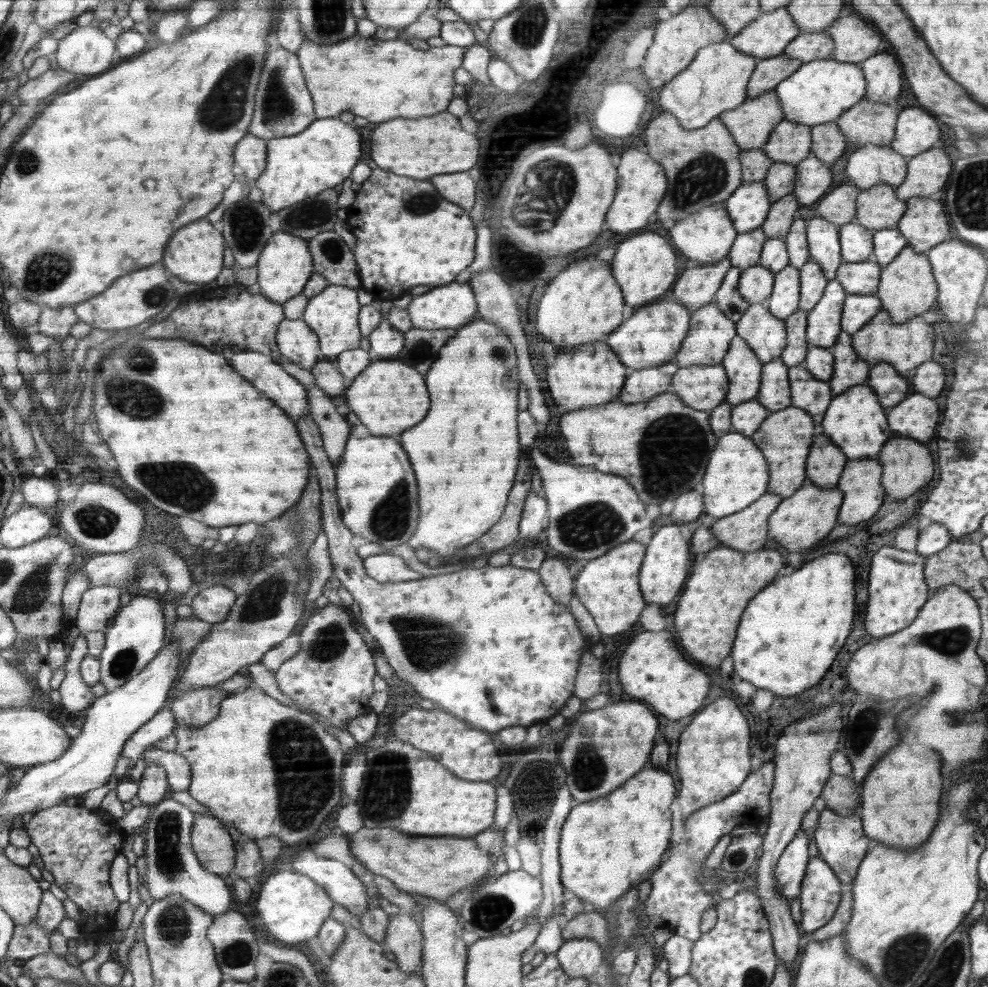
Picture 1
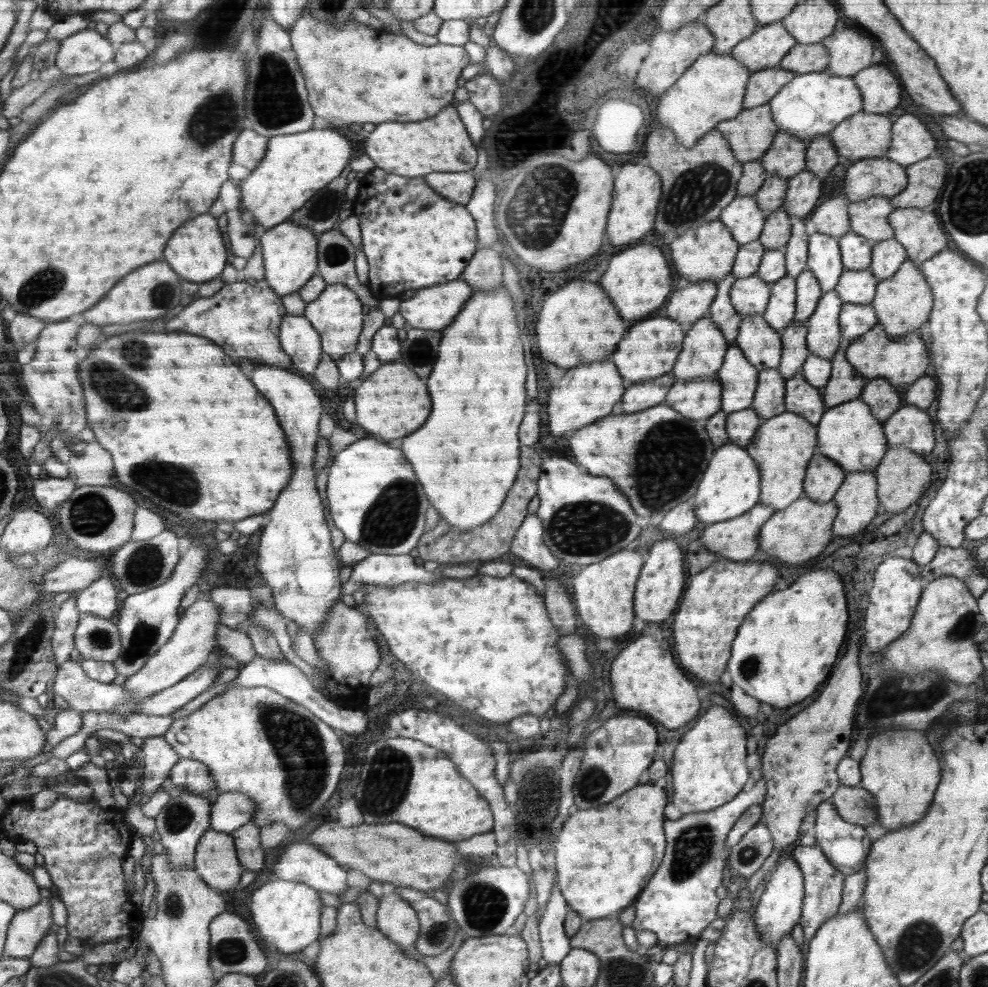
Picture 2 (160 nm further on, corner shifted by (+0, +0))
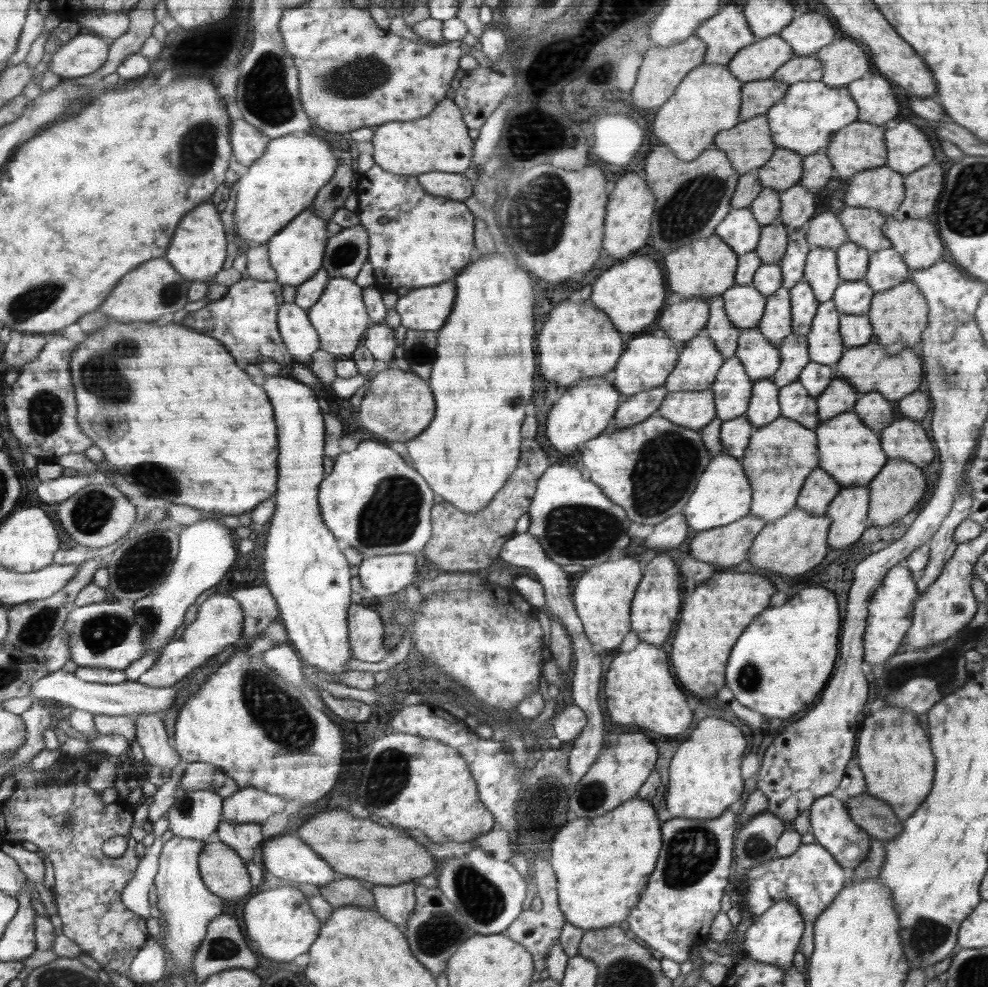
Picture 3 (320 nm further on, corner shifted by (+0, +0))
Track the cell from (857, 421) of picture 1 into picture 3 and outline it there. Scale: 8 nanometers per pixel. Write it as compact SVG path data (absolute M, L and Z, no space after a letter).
M853 410L820 422L815 431L821 449L821 469L832 475L842 487L867 486L889 461L881 447L880 432L868 428Z

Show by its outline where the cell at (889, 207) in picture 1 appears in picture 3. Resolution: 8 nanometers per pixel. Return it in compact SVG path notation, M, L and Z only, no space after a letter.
M848 206L838 216L846 228L849 242L860 244L871 254L892 246L892 241L884 234L884 225L888 222L885 212L875 208Z

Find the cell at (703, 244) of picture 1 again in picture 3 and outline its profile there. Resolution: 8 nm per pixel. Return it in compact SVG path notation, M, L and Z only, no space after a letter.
M718 234L677 248L664 258L667 287L675 299L701 298L710 301L722 295L736 283L737 253Z

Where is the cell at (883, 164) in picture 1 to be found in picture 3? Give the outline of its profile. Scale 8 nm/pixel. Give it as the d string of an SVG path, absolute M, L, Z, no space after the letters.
M882 166L880 168L869 168L863 170L847 182L849 187L845 193L843 202L848 207L875 208L880 212L885 212L885 216L892 217L901 208L905 200L905 177L902 173L896 172L892 168Z

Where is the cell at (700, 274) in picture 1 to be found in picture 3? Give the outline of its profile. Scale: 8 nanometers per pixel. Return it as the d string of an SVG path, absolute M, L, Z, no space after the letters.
M701 298L674 299L662 312L657 331L684 345L708 325L710 301Z

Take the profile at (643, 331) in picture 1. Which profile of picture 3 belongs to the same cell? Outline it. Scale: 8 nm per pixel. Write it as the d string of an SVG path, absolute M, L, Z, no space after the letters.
M657 330L650 333L642 333L642 336L634 336L627 342L629 346L626 347L625 352L621 355L619 363L609 375L612 384L616 386L618 392L621 393L620 402L624 402L627 398L631 398L634 394L639 392L646 392L651 388L656 388L666 384L669 375L673 373L674 368L677 367L678 360L682 351L682 345L676 340L672 340L665 336L665 333L660 333Z

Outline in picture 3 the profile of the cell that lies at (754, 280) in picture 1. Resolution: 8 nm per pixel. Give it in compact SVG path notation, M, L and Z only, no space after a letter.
M735 283L721 297L727 317L738 329L756 327L765 314L765 304L768 302L768 298L751 284L740 286Z

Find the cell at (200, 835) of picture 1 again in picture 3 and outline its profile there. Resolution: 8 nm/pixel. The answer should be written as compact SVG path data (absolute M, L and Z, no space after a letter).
M206 840L199 864L209 891L225 901L250 894L252 878L244 858L224 842Z

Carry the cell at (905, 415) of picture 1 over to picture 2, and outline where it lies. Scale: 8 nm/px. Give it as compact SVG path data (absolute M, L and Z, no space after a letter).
M903 404L884 422L888 448L903 446L918 454L928 454L934 448L934 424L924 409Z

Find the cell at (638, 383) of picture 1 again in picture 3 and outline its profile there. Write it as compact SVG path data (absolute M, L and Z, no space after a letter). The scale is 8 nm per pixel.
M662 385L627 398L617 408L613 420L609 423L608 430L628 428L629 426L644 422L659 409L664 397L668 393L669 390L665 385Z

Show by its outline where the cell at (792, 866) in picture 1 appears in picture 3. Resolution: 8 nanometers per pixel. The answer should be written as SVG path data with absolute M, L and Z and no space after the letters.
M782 898L774 903L771 908L755 918L752 925L743 935L743 947L749 957L756 962L773 964L783 971L793 966L794 953L801 944L805 932L805 921L794 904L789 898Z

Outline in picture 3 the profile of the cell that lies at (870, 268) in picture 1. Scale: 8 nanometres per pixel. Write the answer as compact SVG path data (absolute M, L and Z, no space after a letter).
M846 280L834 291L833 301L841 314L867 314L875 292L863 280Z

